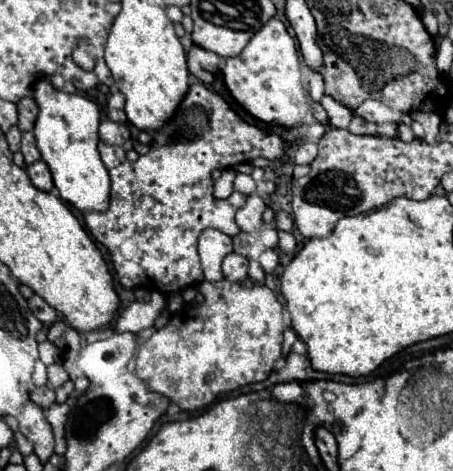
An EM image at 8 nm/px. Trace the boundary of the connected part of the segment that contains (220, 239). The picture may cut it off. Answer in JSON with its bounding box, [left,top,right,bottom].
[199,229,233,281]

